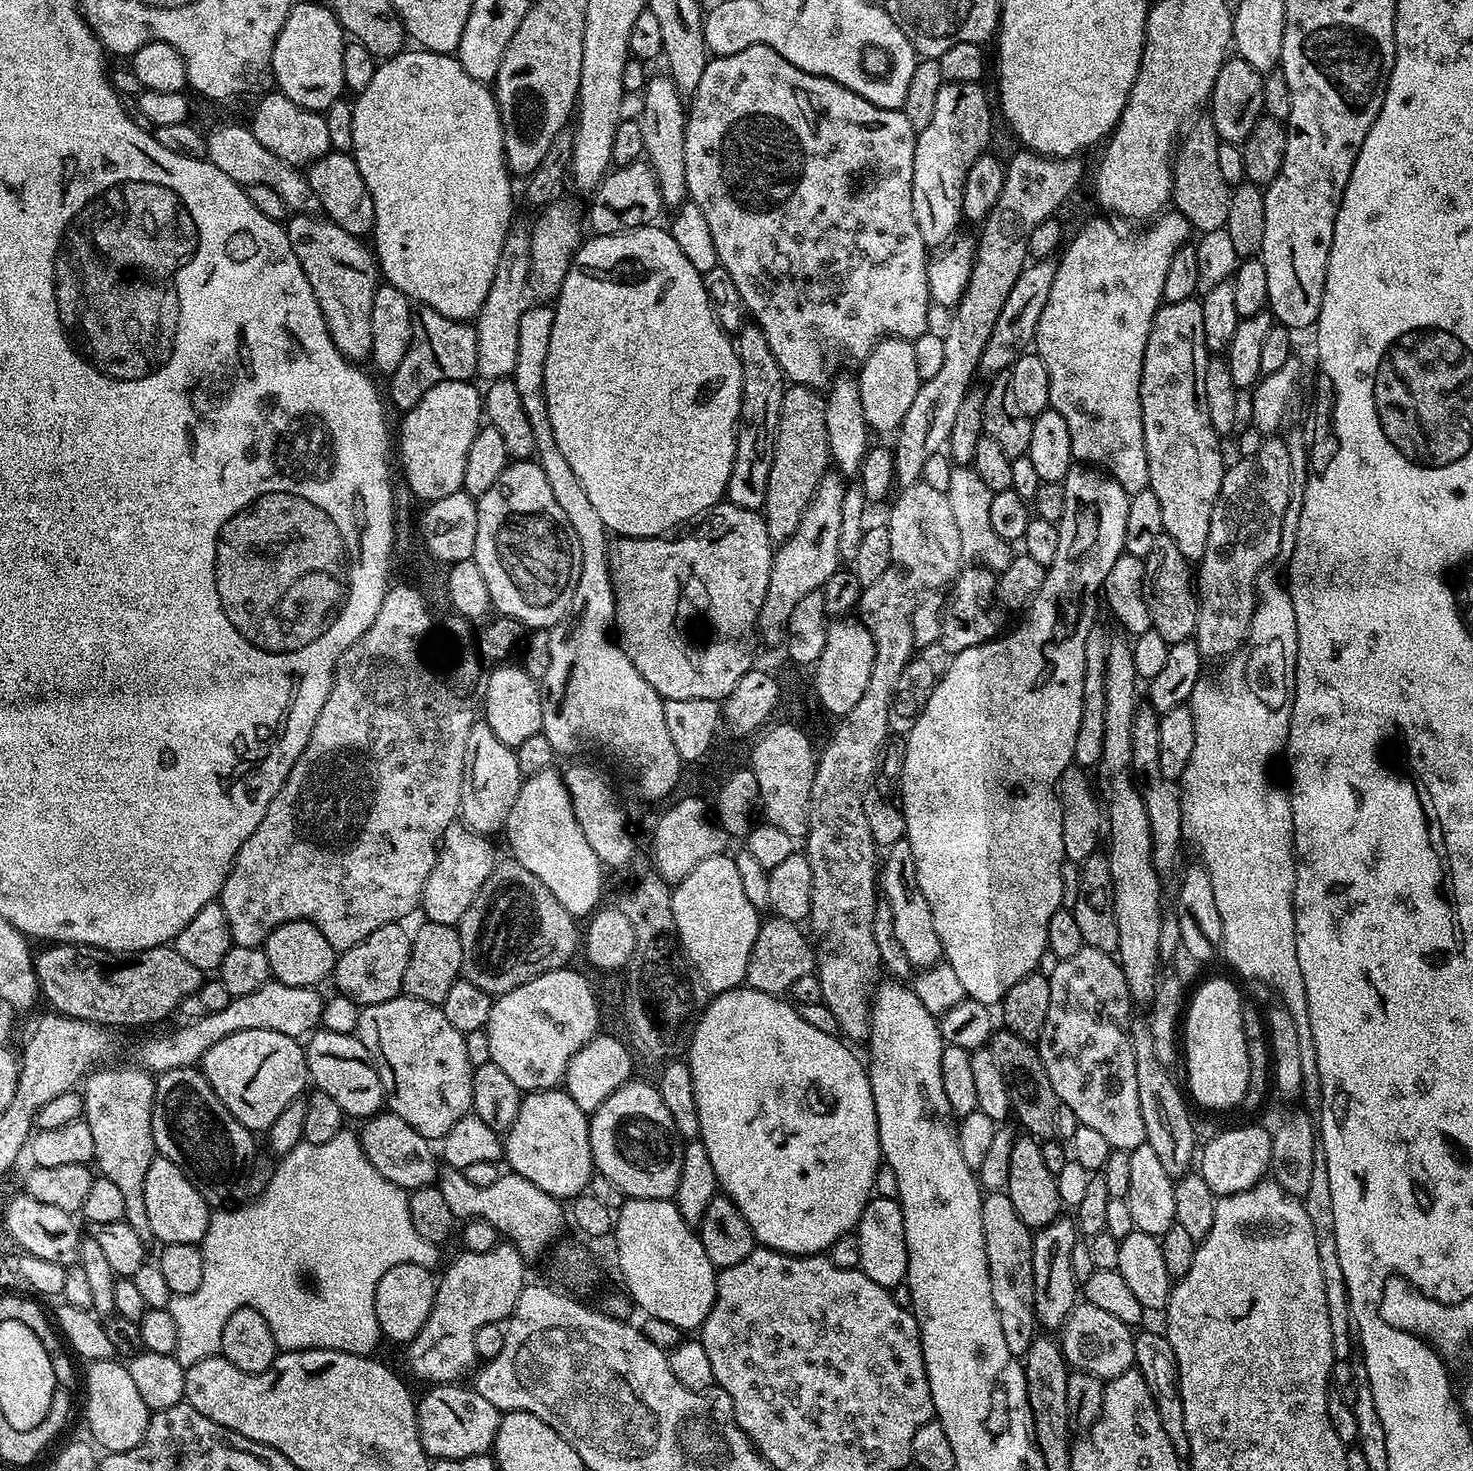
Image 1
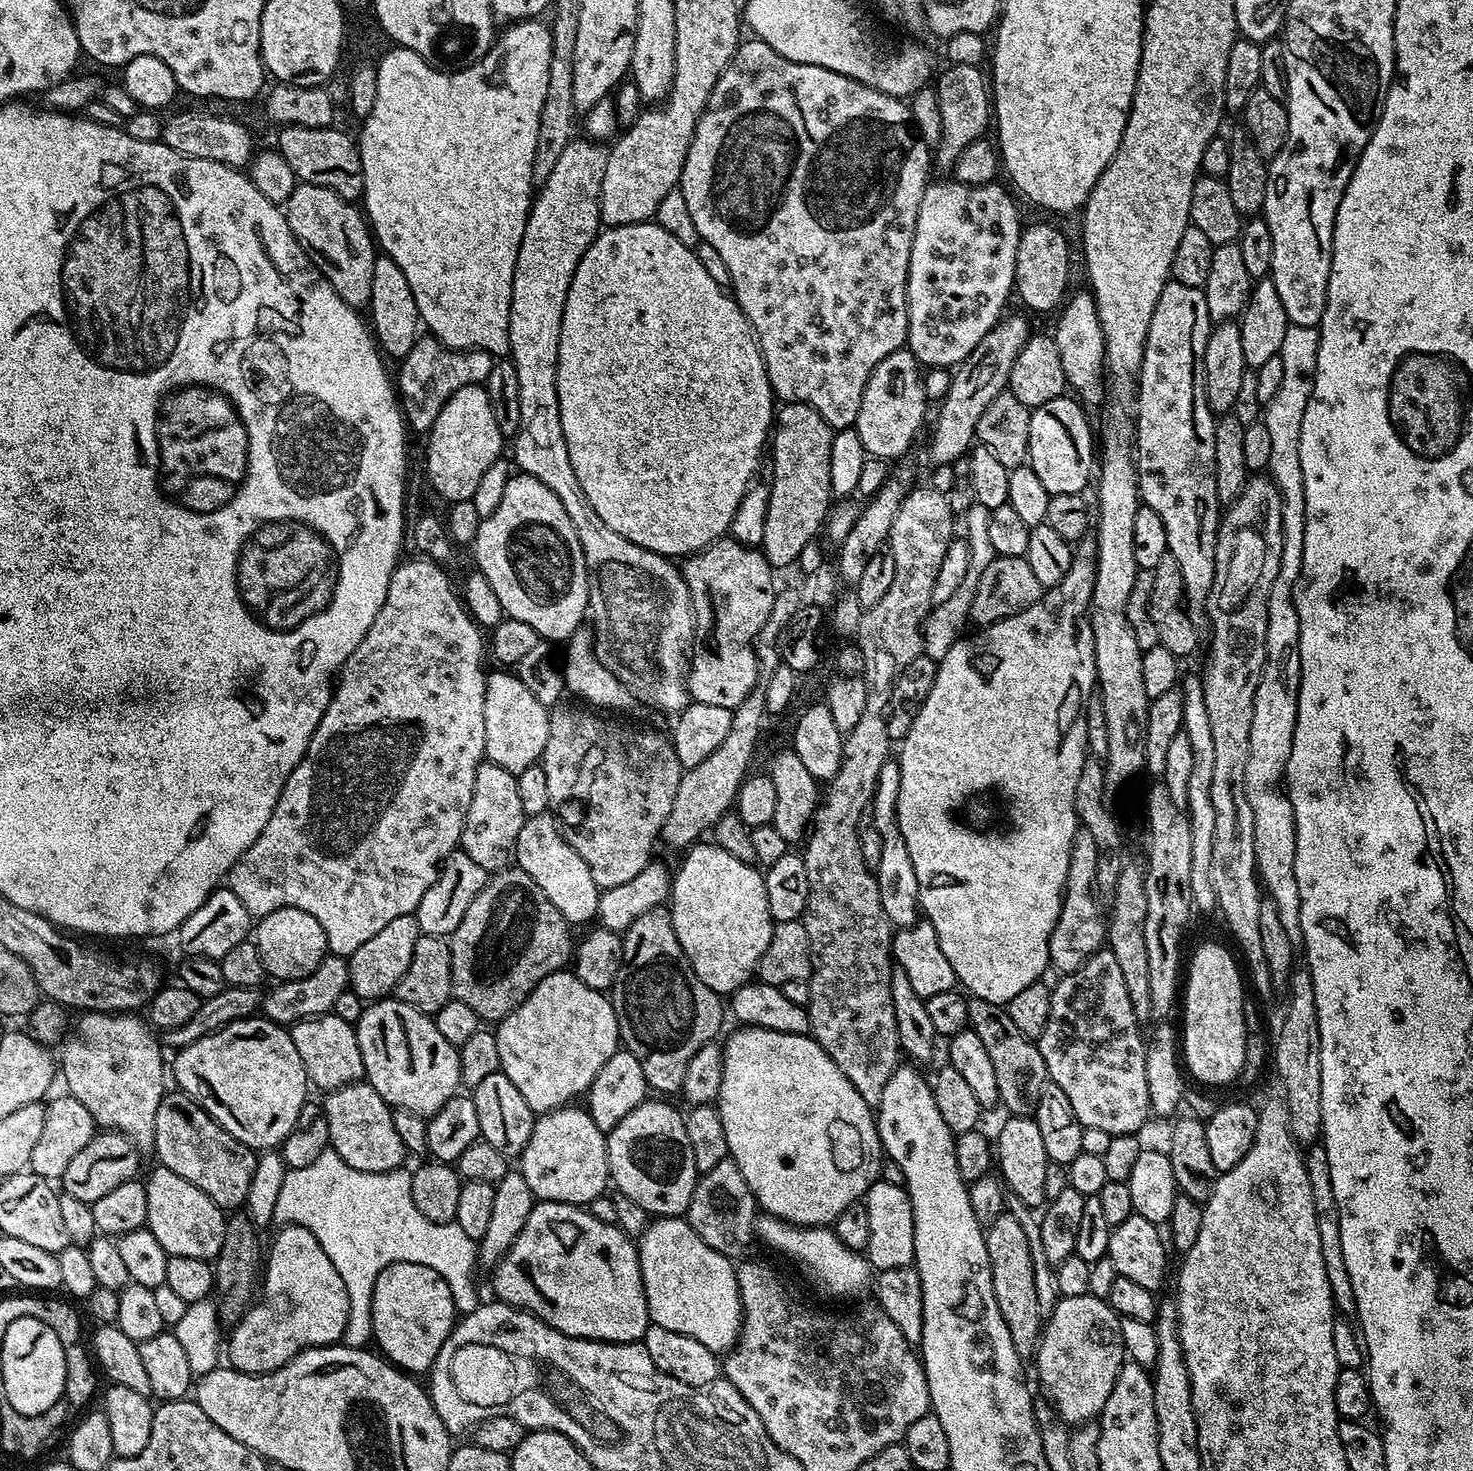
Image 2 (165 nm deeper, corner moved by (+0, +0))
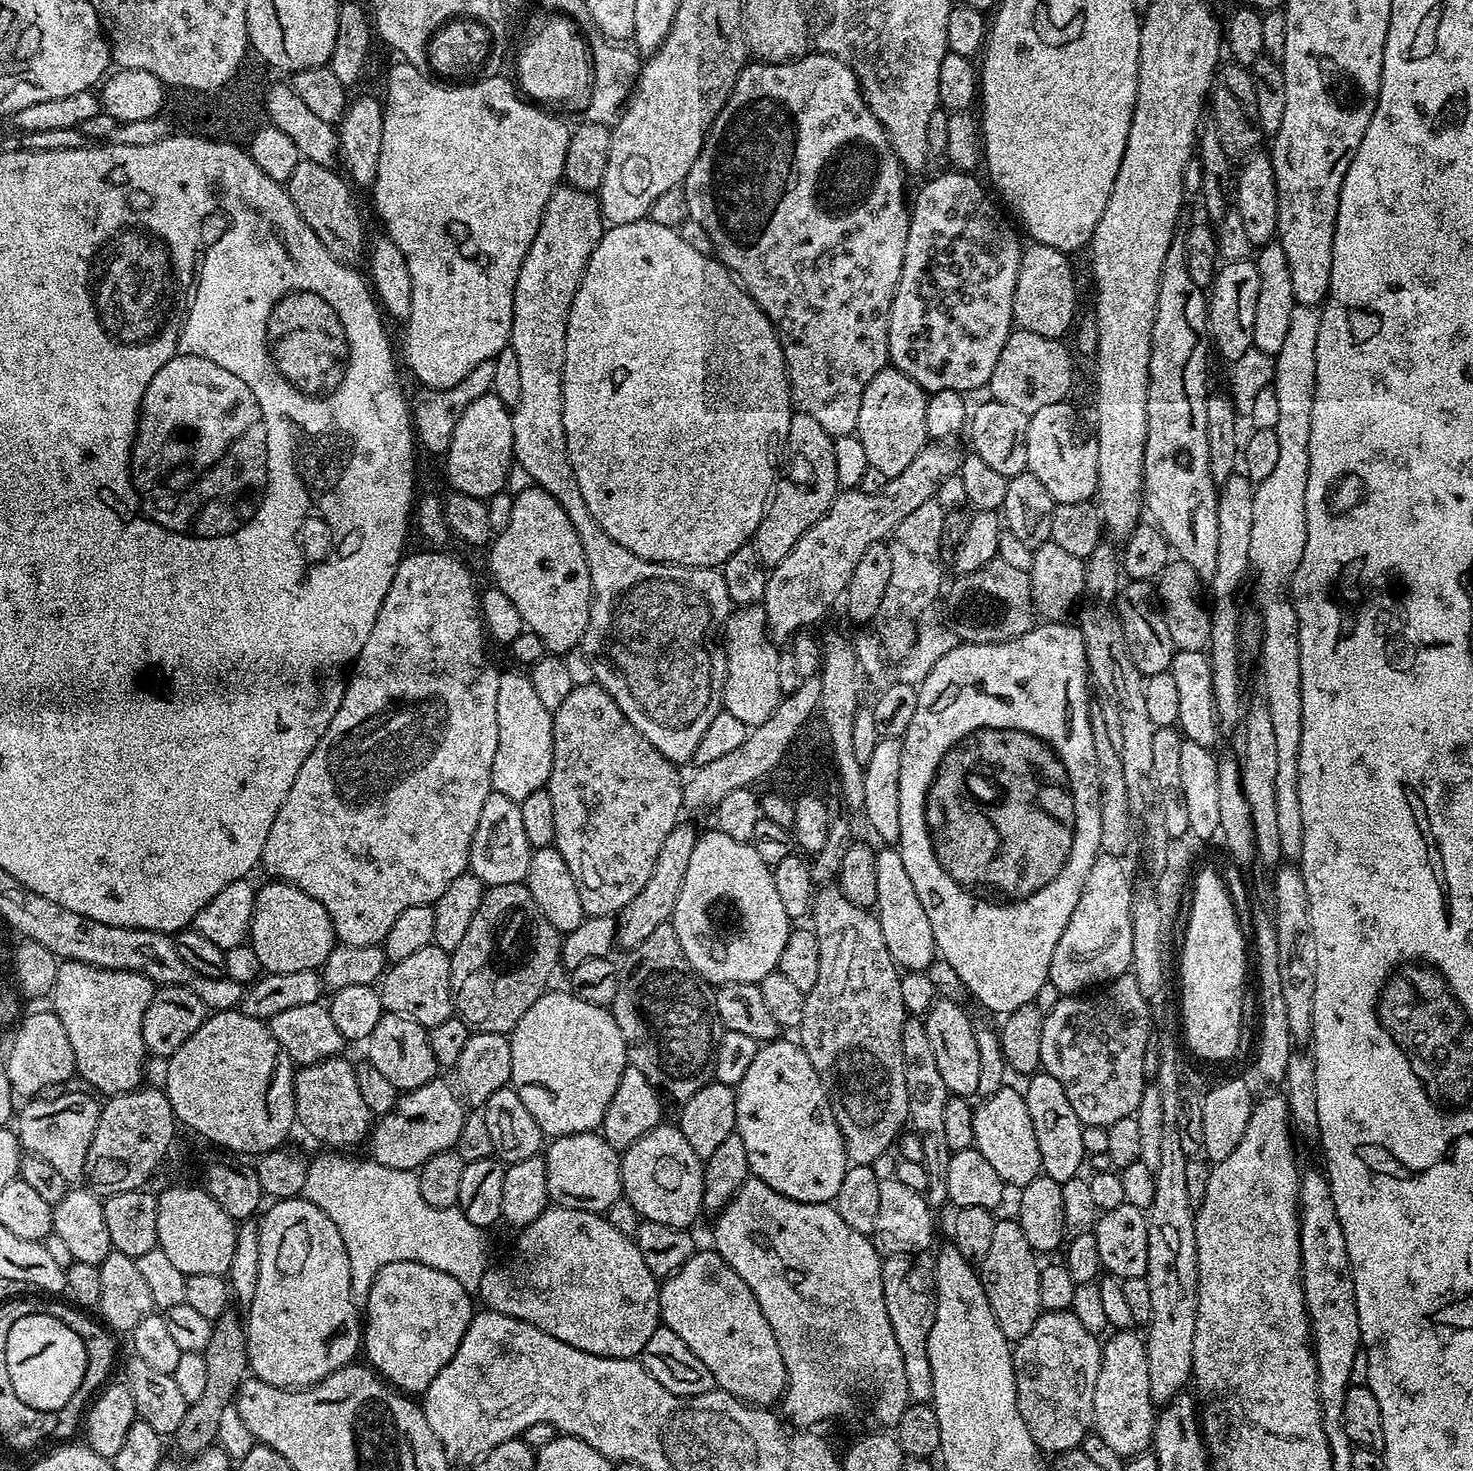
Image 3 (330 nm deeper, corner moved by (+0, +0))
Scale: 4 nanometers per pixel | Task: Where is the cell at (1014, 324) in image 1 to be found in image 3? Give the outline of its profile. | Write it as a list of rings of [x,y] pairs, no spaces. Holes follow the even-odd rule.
[[[929,442],[925,448],[902,470],[902,474],[891,477],[884,489],[869,496],[859,490],[844,490],[836,497],[836,501],[830,506],[821,520],[814,522],[802,538],[798,538],[798,546],[778,562],[776,568],[771,569],[766,582],[766,594],[762,601],[762,607],[768,619],[768,631],[771,639],[776,642],[787,641],[796,635],[811,629],[811,624],[816,624],[832,607],[837,607],[838,601],[843,597],[844,591],[848,589],[850,574],[854,574],[854,566],[858,566],[858,558],[870,550],[870,546],[887,541],[891,537],[892,531],[902,522],[902,518],[907,518],[922,502],[933,499],[939,484],[946,481],[946,478],[957,475],[960,471],[961,453],[956,453],[954,449],[947,448],[944,442]]]

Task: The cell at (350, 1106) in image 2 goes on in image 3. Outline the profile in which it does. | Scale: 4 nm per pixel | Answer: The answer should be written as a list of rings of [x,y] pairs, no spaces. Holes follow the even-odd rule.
[[[332,1056],[316,1064],[305,1064],[295,1073],[294,1106],[299,1127],[304,1127],[316,1140],[329,1144],[332,1150],[348,1150],[351,1144],[363,1145],[374,1123],[372,1111],[358,1090],[353,1061]]]

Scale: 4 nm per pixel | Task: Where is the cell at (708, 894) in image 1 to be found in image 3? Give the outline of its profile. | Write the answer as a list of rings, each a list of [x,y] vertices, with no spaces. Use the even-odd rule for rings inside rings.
[[[709,830],[697,839],[670,922],[678,934],[678,942],[682,942],[690,966],[709,984],[759,984],[766,974],[779,969],[782,946],[786,946],[790,931],[790,919],[778,898],[772,875],[773,869],[758,858],[758,850],[754,850],[750,842],[734,842],[734,838],[715,830]]]

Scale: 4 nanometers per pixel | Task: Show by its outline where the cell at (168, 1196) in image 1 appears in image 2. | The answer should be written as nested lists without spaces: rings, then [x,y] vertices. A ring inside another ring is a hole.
[[[156,1166],[146,1176],[146,1227],[158,1238],[162,1250],[169,1256],[202,1258],[215,1261],[218,1250],[222,1250],[225,1209],[218,1207],[198,1186],[186,1182],[186,1178],[174,1174],[174,1170]]]

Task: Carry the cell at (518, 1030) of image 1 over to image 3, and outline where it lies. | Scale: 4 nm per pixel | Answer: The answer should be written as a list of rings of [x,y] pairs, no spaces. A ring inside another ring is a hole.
[[[549,990],[522,1014],[522,1018],[510,1033],[512,1045],[512,1083],[510,1087],[522,1098],[522,1106],[534,1114],[545,1137],[555,1138],[566,1134],[582,1134],[597,1131],[603,1125],[606,1106],[622,1082],[624,1069],[629,1067],[628,1047],[618,1030],[618,1022],[608,1008],[582,1002],[570,990]]]

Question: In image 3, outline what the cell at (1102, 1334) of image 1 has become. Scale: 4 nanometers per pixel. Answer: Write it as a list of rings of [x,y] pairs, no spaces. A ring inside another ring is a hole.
[[[1071,1310],[1041,1311],[1034,1330],[1015,1341],[1012,1365],[1018,1414],[1022,1414],[1022,1422],[1026,1422],[1026,1430],[1030,1430],[1030,1438],[1041,1452],[1059,1454],[1079,1448],[1085,1443],[1084,1435],[1093,1431],[1094,1386],[1098,1386],[1101,1347],[1097,1333],[1086,1330]]]

